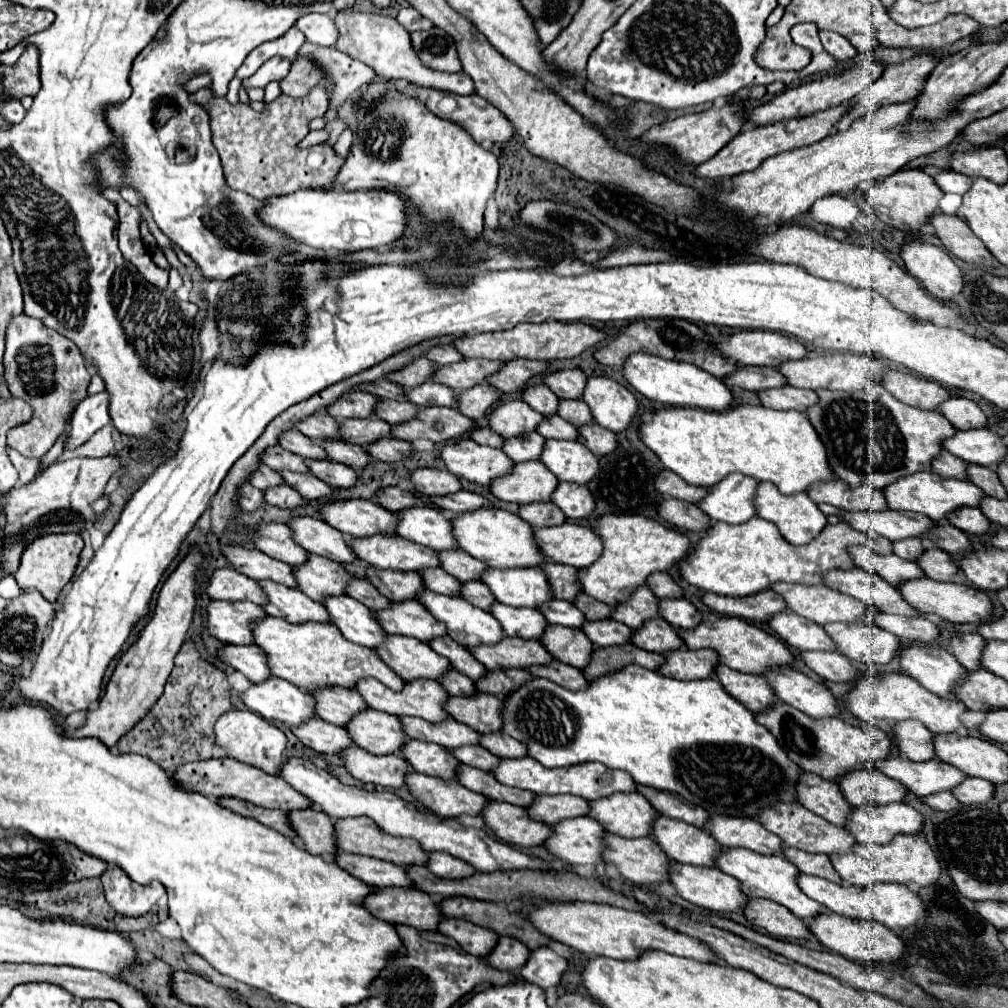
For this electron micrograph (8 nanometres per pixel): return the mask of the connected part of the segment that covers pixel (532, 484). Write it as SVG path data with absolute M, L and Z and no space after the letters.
M542 462L516 464L512 474L492 482L490 490L496 498L516 504L550 502L558 486L558 478Z

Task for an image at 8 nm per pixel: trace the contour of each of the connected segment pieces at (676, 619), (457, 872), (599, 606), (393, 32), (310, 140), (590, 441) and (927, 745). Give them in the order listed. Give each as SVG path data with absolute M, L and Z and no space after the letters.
M686 598L660 600L660 616L678 630L692 630L702 622L700 610Z
M430 852L426 860L426 868L438 878L464 878L476 872L466 862L460 862L458 858L452 858L450 854L444 852Z
M578 594L578 598L574 600L576 606L580 606L580 610L584 610L584 616L588 620L604 620L604 618L610 618L612 616L612 608L600 600L594 600L592 596L588 594Z
M340 10L334 18L334 24L338 28L338 40L336 50L352 56L354 60L364 62L370 66L378 76L382 78L396 78L402 82L416 82L420 86L432 86L444 92L454 94L470 94L474 92L474 82L464 72L448 74L448 72L432 72L426 66L420 64L416 58L410 34L396 22L396 18L384 16L384 14L366 14L366 12L354 12L354 10Z
M318 130L318 132L310 132L298 146L300 148L306 148L306 146L314 146L314 144L320 144L320 142L326 142L328 140L328 132L324 132L324 130Z
M596 422L580 428L580 442L596 456L604 456L604 454L610 454L612 450L616 450L616 434L602 428Z
M898 722L894 726L894 742L900 752L914 762L936 758L934 734L928 732L920 722Z

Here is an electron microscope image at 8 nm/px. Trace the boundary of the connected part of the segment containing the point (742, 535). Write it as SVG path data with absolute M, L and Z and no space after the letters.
M758 516L748 520L744 526L714 522L714 526L710 526L710 530L700 538L698 546L688 554L688 560L680 562L680 572L686 582L704 592L746 598L762 590L770 590L774 582L824 586L824 574L828 570L856 568L850 556L850 546L868 546L872 552L884 556L892 554L892 542L888 538L864 534L846 526L846 522L826 526L808 546L792 546L784 540L776 524Z

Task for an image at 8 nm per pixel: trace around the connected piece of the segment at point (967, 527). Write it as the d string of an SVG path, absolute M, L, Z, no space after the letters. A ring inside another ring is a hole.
M964 508L956 510L952 518L948 518L952 526L958 526L966 534L986 534L990 530L990 520L978 508Z

